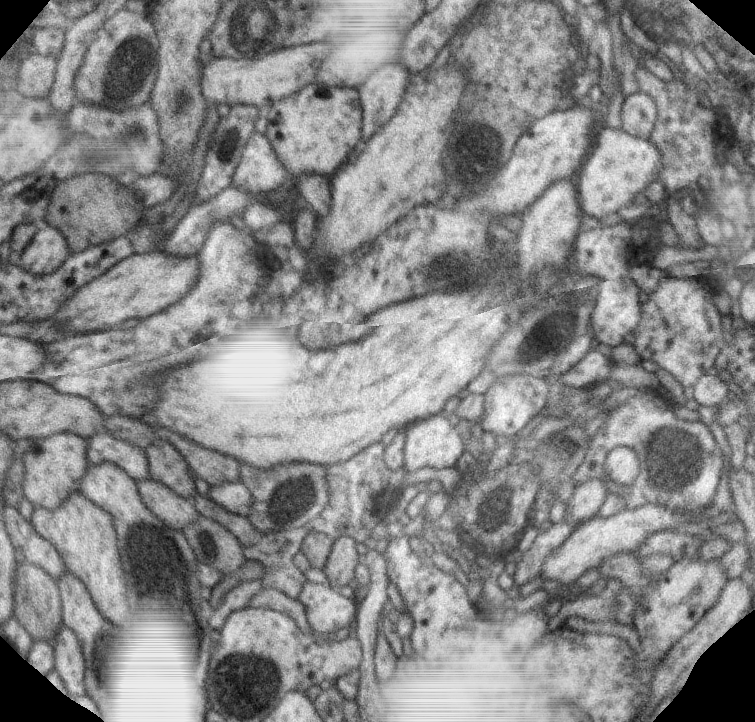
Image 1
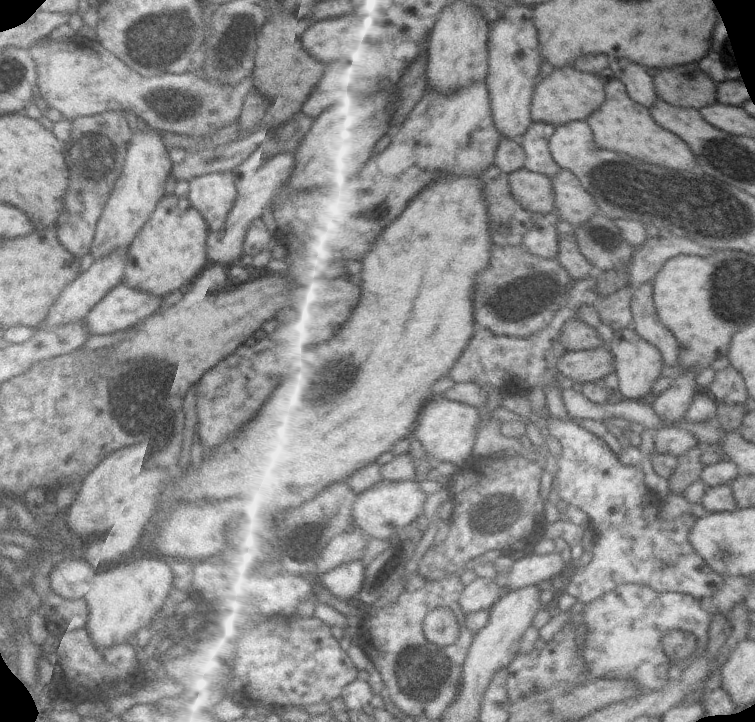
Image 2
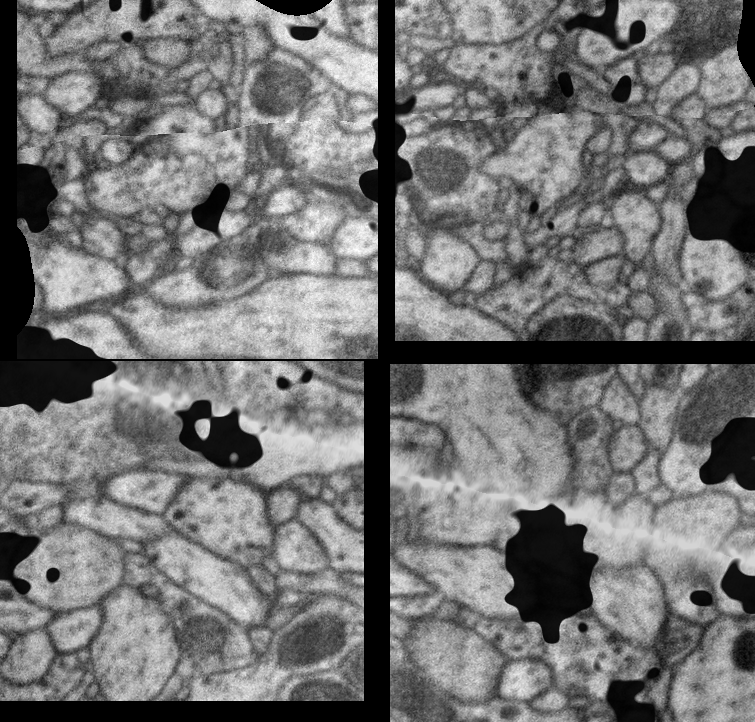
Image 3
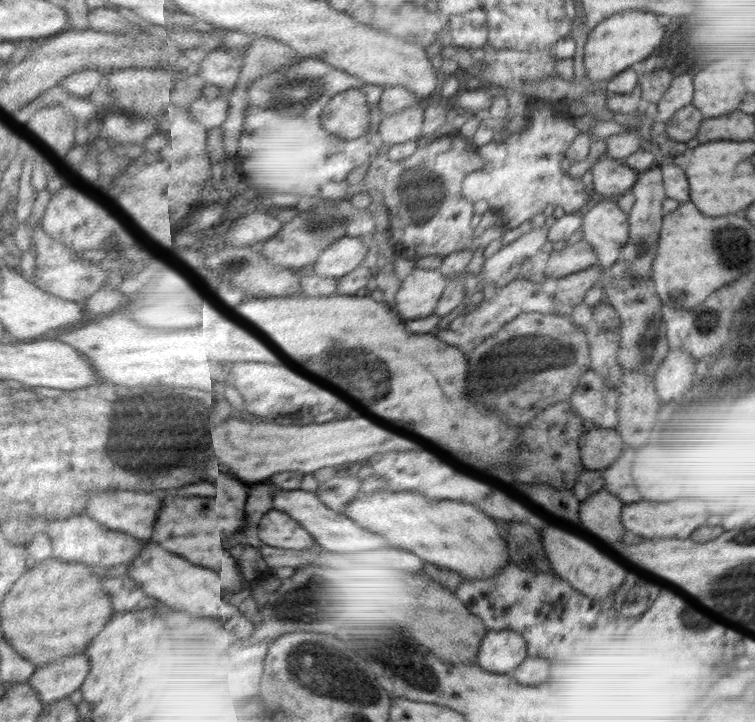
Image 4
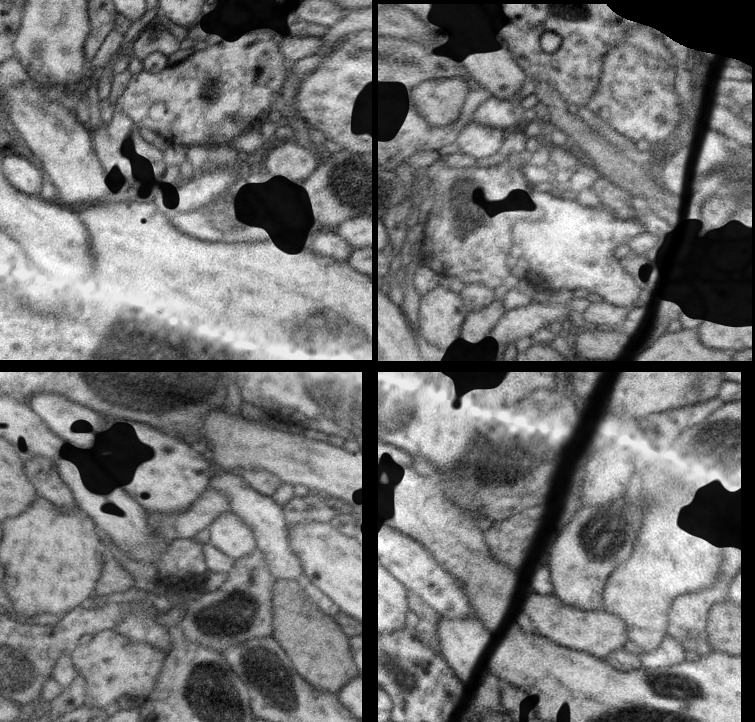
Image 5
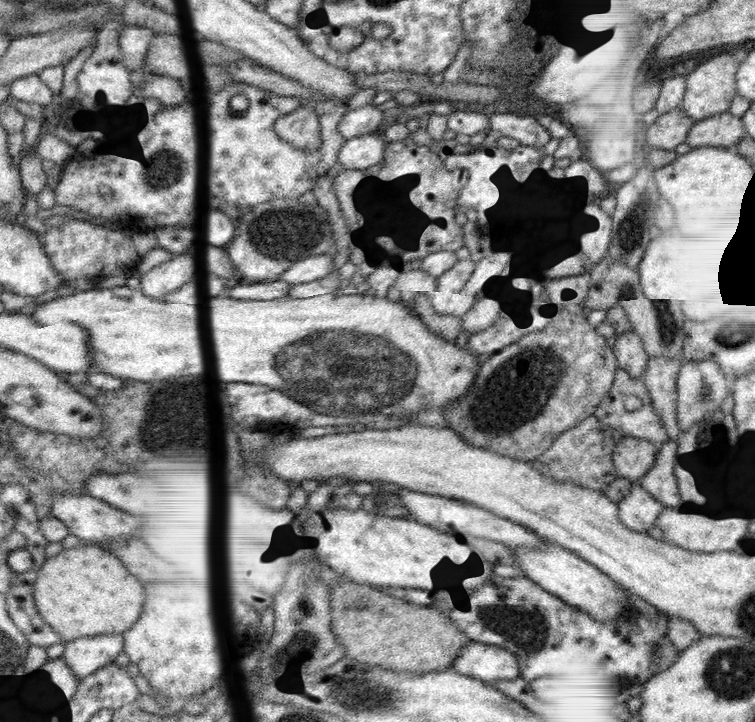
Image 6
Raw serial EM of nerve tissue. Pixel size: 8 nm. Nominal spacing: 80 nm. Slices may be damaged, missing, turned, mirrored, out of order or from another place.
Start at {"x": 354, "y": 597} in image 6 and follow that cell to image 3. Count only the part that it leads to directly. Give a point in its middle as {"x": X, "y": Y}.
{"x": 467, "y": 667}

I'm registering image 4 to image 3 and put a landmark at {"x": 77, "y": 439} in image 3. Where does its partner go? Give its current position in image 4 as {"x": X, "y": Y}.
{"x": 73, "y": 461}

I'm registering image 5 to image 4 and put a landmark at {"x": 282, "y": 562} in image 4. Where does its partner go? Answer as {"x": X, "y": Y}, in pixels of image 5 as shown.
{"x": 220, "y": 571}

